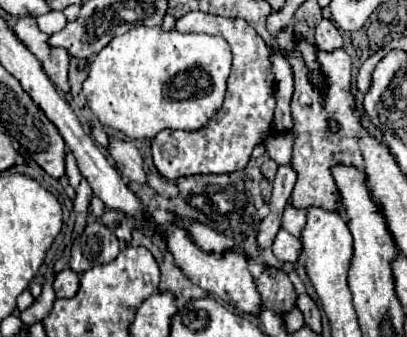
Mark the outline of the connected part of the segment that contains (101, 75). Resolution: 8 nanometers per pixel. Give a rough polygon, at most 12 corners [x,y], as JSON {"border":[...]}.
{"border":[[115,36],[83,92],[129,138],[197,132],[223,104],[225,38]]}

